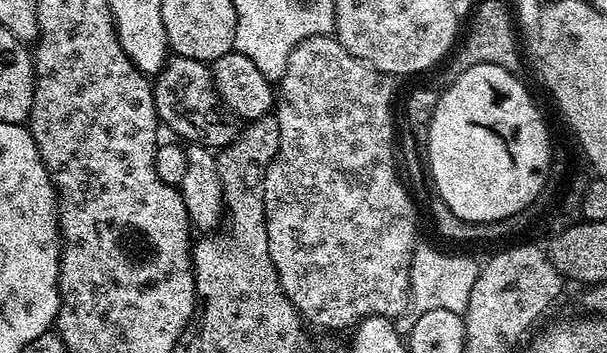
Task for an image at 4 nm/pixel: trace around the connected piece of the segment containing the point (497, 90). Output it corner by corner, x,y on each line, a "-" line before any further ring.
474,66
436,98
434,119
426,138
426,165
439,200
461,219
472,222
506,219
522,212
543,191
554,149
548,138
548,125
520,81
519,76
500,66

